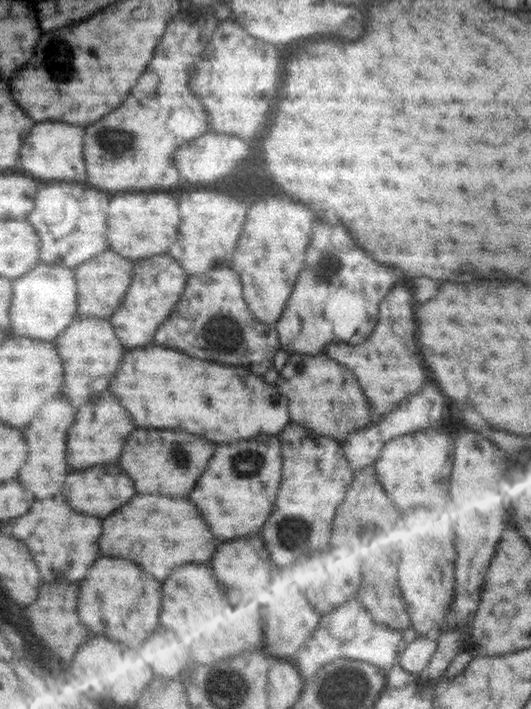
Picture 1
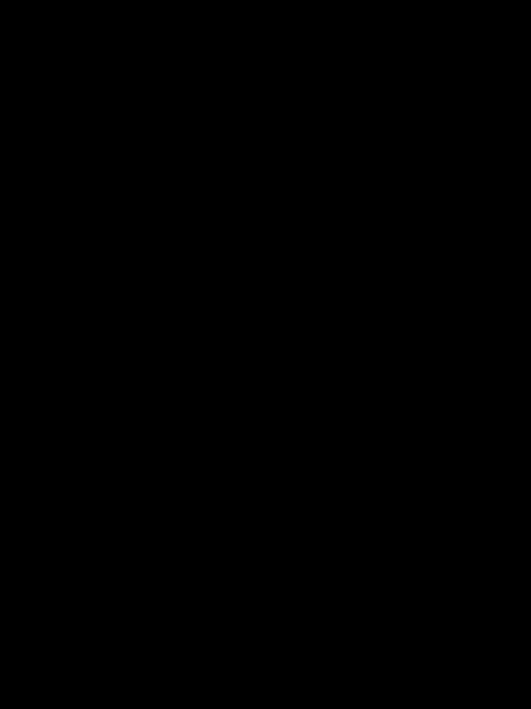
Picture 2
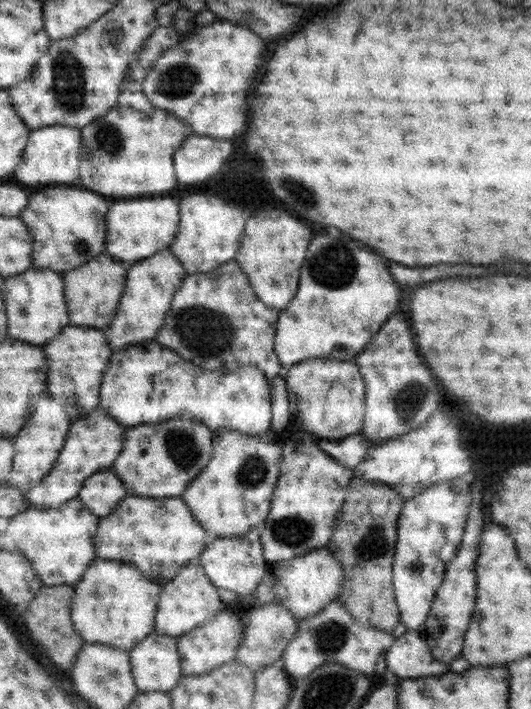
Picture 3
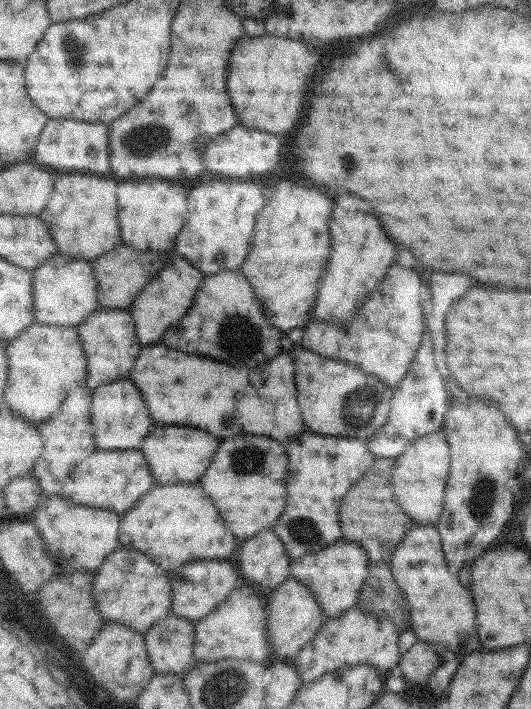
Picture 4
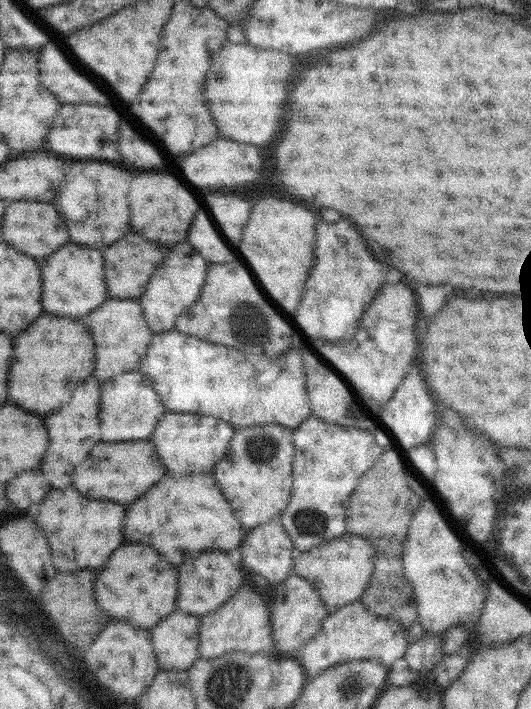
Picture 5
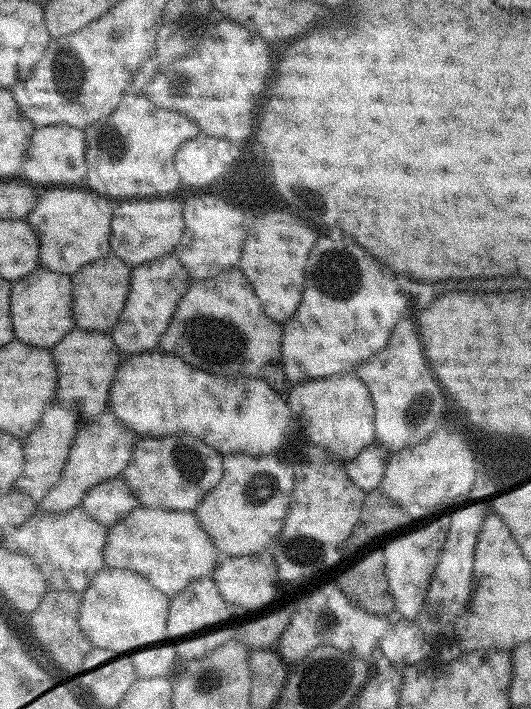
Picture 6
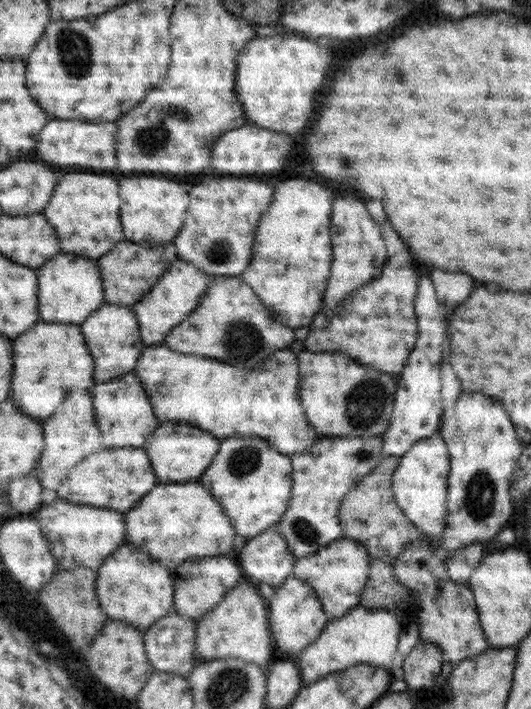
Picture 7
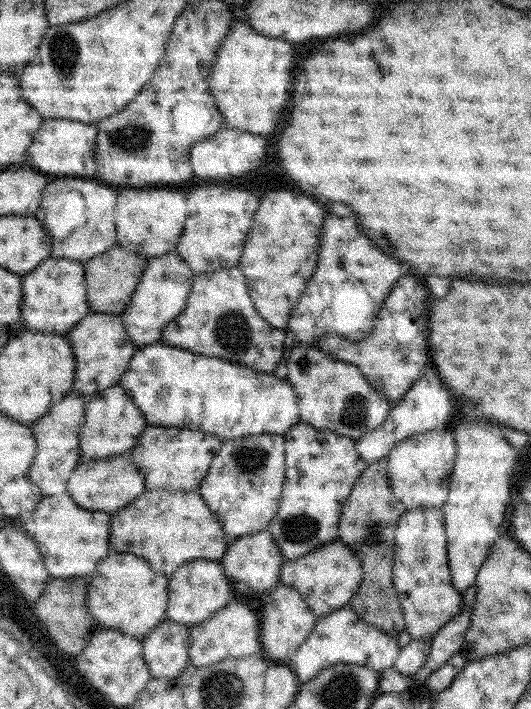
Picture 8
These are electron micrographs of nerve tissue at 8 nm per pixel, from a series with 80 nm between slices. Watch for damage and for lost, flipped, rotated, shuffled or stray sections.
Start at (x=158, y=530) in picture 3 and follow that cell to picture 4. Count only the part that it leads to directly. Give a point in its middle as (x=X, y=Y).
(x=172, y=523)

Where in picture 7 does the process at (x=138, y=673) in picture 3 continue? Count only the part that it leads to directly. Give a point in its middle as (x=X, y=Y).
(x=170, y=643)

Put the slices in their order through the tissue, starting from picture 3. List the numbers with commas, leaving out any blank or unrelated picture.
3, 6, 1, 8, 5, 4, 7

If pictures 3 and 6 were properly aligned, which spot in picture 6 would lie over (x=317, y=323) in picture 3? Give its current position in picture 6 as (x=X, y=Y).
(x=323, y=336)

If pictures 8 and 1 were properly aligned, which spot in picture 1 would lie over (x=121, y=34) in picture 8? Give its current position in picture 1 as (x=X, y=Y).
(x=115, y=37)

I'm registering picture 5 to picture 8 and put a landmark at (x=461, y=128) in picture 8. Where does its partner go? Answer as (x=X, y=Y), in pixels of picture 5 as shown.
(x=452, y=136)

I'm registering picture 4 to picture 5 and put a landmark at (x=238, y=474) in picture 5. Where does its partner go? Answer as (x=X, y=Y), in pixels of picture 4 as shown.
(x=225, y=485)

